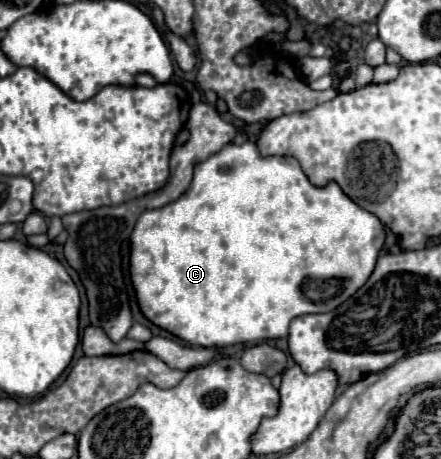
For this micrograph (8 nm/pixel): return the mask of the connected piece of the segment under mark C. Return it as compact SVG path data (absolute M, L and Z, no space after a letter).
M246 141L242 145L226 145L218 153L210 155L206 161L198 163L194 169L192 185L182 197L178 197L170 205L142 213L130 237L132 241L130 273L132 273L132 283L138 295L140 309L154 325L170 331L172 335L180 337L182 341L190 345L224 349L224 347L238 345L238 343L258 343L258 341L268 341L268 339L282 339L288 335L288 325L294 317L300 317L306 313L334 311L342 301L350 299L368 281L368 277L374 271L378 253L384 245L384 239L386 239L386 231L380 219L372 215L370 211L358 207L340 189L338 183L328 181L324 187L316 187L308 181L300 163L294 157L262 157L258 153L258 147Z

